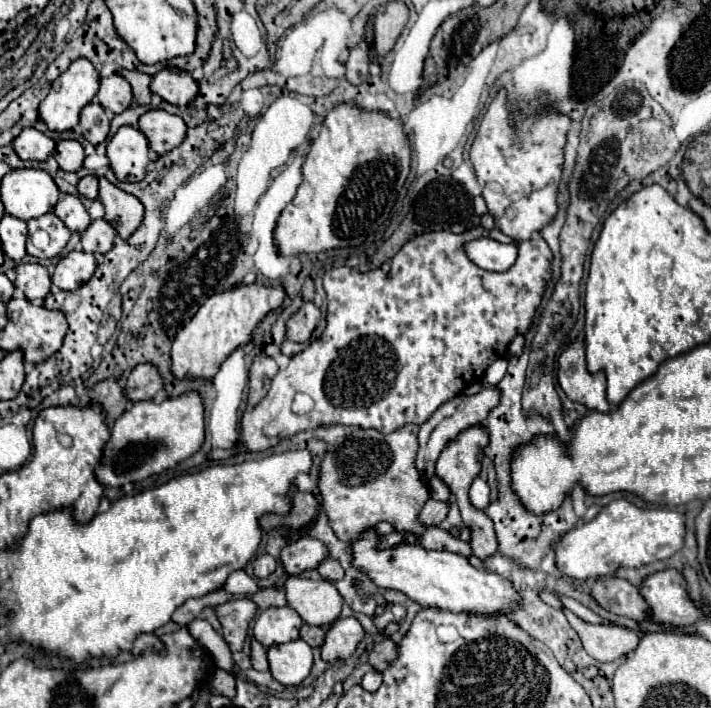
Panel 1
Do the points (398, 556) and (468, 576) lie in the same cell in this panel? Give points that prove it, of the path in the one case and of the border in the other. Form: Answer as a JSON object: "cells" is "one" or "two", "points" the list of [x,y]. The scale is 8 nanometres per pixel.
{"cells":"one","points":[[433,568]]}

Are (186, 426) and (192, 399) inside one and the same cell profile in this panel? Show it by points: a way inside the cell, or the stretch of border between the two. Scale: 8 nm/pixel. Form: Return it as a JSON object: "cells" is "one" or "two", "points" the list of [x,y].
{"cells":"one","points":[[190,421]]}

